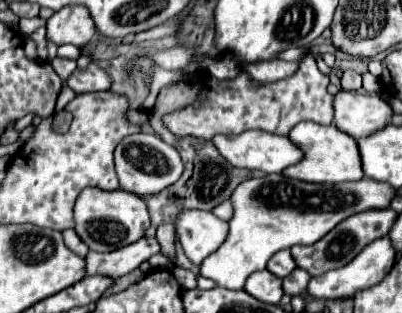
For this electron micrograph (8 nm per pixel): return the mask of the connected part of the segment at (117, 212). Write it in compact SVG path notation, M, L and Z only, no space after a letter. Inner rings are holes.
M85 187L75 201L75 233L91 251L115 251L143 237L149 223L145 201L123 189L101 191L97 187Z

